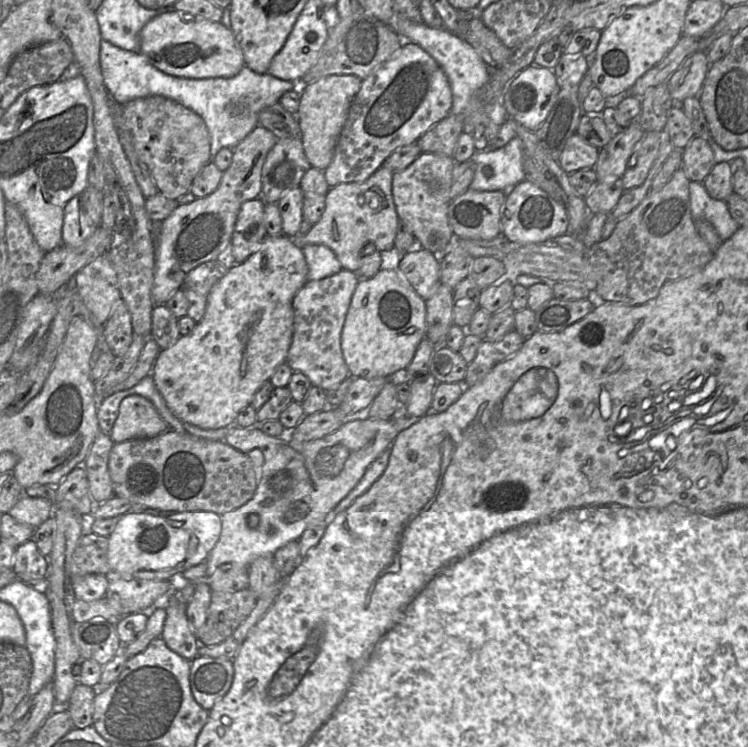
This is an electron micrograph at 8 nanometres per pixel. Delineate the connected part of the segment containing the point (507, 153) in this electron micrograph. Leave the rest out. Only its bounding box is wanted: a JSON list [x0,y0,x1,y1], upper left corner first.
[470,136,526,191]

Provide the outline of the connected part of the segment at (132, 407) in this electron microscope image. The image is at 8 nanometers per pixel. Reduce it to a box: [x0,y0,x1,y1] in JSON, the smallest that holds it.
[109,395,168,443]

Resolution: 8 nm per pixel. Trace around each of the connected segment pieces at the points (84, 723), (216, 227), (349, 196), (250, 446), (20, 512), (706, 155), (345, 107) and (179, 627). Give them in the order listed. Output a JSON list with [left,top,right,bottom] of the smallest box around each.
[[67,684,100,729],[152,127,278,305],[291,167,398,272],[206,407,416,577],[7,495,54,528],[682,136,714,183],[297,75,362,171],[161,590,199,661]]

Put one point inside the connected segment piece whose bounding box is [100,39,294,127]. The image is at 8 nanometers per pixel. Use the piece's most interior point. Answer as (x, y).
(127, 75)

